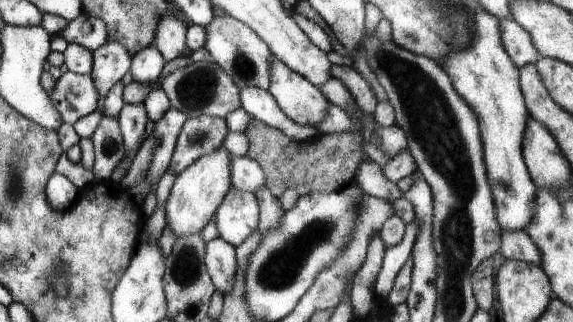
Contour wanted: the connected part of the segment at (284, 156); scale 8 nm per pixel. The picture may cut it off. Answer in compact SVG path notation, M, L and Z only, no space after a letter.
M347 106L343 108L349 120L353 122L353 128L343 134L323 134L313 138L311 142L295 142L289 136L285 136L281 130L251 118L249 128L245 130L247 140L249 140L249 150L247 156L253 158L263 174L265 174L265 186L269 192L279 198L287 188L293 188L299 196L311 194L311 192L337 192L351 184L357 176L357 170L363 162L371 162L371 158L365 154L363 146L363 112L357 106Z

